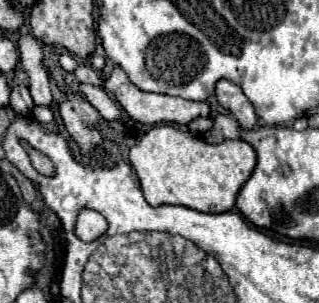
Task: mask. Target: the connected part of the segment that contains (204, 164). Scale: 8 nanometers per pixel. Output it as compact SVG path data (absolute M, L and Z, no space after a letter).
M163 124L163 126L153 126L139 140L139 144L135 144L131 148L129 162L135 168L139 182L141 182L143 196L151 206L179 204L179 206L187 206L187 208L201 210L201 212L221 214L221 212L229 212L235 206L235 198L237 198L241 186L249 180L251 172L255 170L257 154L253 150L253 146L247 144L245 140L225 140L221 144L209 144L203 138L193 136L187 130Z

